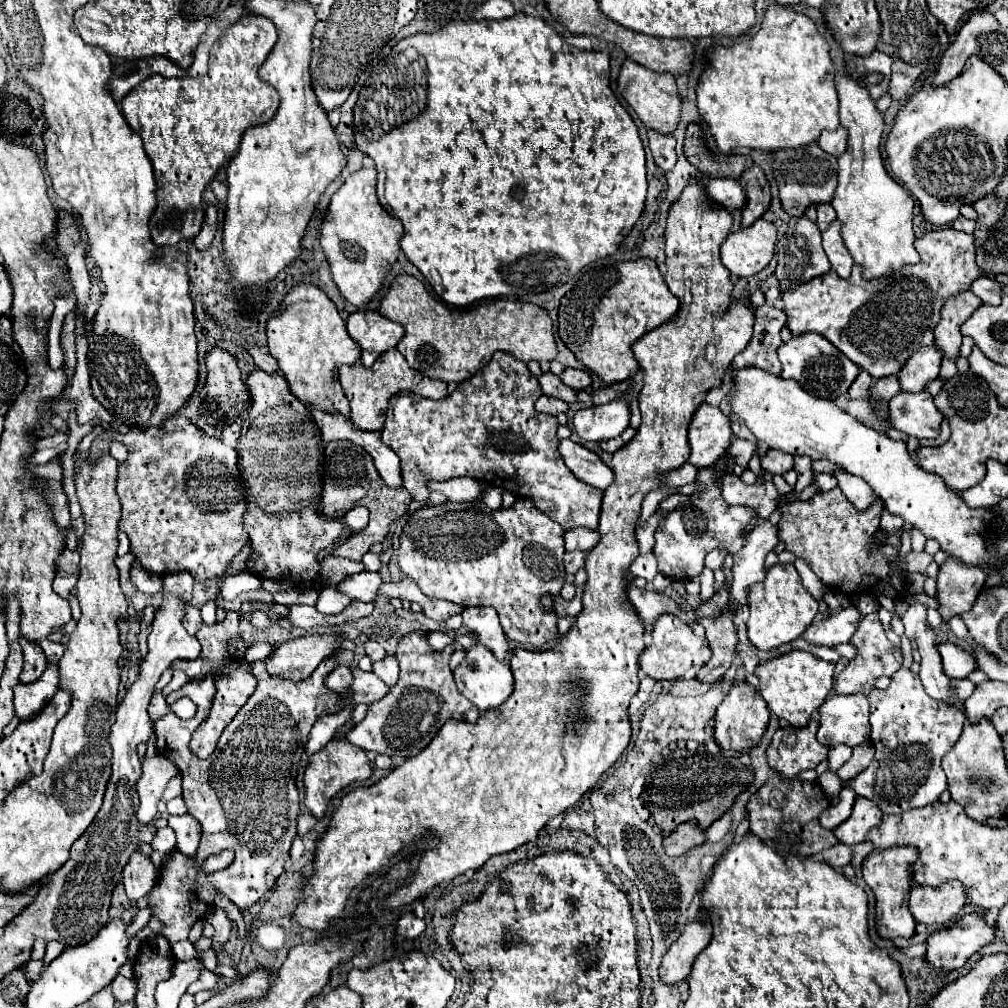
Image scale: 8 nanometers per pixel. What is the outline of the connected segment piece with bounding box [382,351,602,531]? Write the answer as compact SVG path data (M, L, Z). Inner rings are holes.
M504 351L494 353L490 363L484 365L482 371L462 381L456 391L444 399L432 401L410 391L396 393L388 401L382 441L400 457L404 489L412 495L412 499L426 503L430 495L430 481L448 481L466 475L492 487L512 491L516 495L520 493L520 497L530 497L534 503L538 503L538 509L548 513L556 523L560 523L564 531L574 527L598 529L602 491L586 487L586 483L578 483L578 479L574 479L574 475L566 471L566 465L558 455L556 417L542 415L534 409L534 403L540 395L540 383L528 371L526 363Z

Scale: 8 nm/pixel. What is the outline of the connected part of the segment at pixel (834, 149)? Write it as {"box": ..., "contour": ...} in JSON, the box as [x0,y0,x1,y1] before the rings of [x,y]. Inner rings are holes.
{"box":[818,125,848,155],"contour":[[[840,125],[836,131],[822,131],[818,145],[830,155],[840,155],[846,151],[846,139],[848,139],[848,131]]]}

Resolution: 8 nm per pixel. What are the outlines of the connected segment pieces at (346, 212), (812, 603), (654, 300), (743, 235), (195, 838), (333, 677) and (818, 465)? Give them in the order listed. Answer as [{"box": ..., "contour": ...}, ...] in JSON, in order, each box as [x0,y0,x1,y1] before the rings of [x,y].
[{"box":[320,167,404,307],"contour":[[[362,167],[352,173],[332,195],[320,227],[320,245],[342,297],[346,297],[352,305],[362,307],[378,293],[384,275],[398,257],[398,241],[402,233],[404,229],[400,219],[394,219],[376,197],[376,169]]]},{"box":[746,563,818,651],"contour":[[[780,563],[766,571],[766,579],[762,583],[750,587],[748,607],[750,607],[750,617],[746,621],[748,639],[762,651],[776,649],[800,637],[818,613],[818,601],[804,589],[802,579],[794,569],[794,565],[780,565]]]},{"box":[558,259,680,385],"contour":[[[636,259],[594,267],[562,297],[558,333],[564,345],[586,365],[586,369],[612,385],[630,379],[638,371],[638,361],[630,349],[632,343],[668,321],[678,307],[680,301],[666,287],[654,261]]]},{"box":[720,219,776,277],"contour":[[[758,219],[750,227],[730,233],[720,247],[724,267],[736,277],[750,277],[760,273],[774,257],[776,227]]]},{"box":[168,815,200,857],"contour":[[[170,815],[168,825],[174,829],[176,839],[178,839],[178,851],[186,857],[196,857],[196,849],[200,843],[200,823],[192,815]]]},{"box":[326,666,353,693],"contour":[[[338,666],[326,679],[326,686],[338,693],[348,693],[353,681],[352,672],[347,666]]]},{"box":[812,459,844,477],"contour":[[[822,459],[822,461],[812,461],[812,475],[816,477],[818,473],[836,473],[836,471],[844,471],[844,467],[838,467],[836,463],[832,463],[832,461],[826,461],[826,459]]]}]

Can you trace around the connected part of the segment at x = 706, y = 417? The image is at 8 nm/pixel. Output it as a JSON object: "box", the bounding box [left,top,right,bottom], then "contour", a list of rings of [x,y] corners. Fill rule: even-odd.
{"box":[688,403,730,467],"contour":[[[702,403],[694,411],[688,427],[688,443],[692,449],[688,463],[694,467],[714,465],[730,447],[730,439],[730,419],[718,407]]]}

